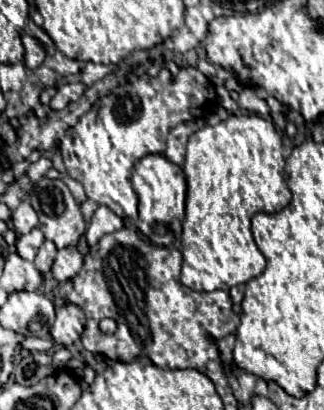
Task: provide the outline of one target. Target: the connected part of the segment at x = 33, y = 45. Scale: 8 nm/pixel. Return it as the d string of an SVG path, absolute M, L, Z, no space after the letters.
M23 34L23 46L25 46L23 64L25 64L27 68L37 68L37 66L41 66L43 60L45 60L45 50L43 50L43 46L39 44L39 40L33 38L33 36Z

